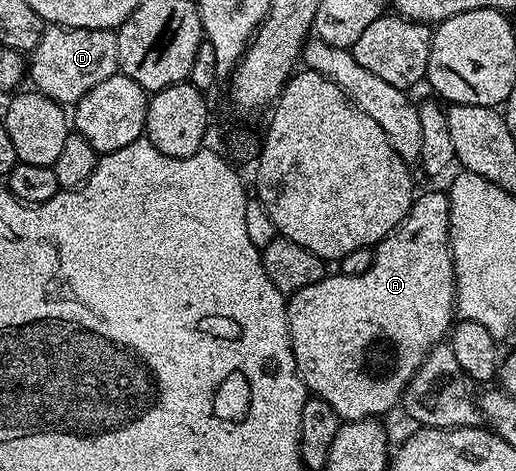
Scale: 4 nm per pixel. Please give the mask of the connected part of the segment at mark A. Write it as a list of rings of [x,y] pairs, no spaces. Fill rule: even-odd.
[[[443,190],[440,191],[428,191],[425,195],[417,194],[412,200],[412,208],[406,213],[406,217],[396,228],[383,239],[381,243],[376,244],[372,253],[372,264],[370,269],[366,269],[366,273],[358,273],[357,275],[341,275],[339,273],[328,273],[322,281],[318,281],[314,285],[306,285],[306,289],[298,289],[293,295],[287,296],[286,306],[288,309],[288,332],[290,333],[290,341],[292,342],[292,352],[294,353],[294,361],[296,362],[296,368],[300,374],[300,379],[304,382],[305,388],[315,398],[326,401],[326,405],[331,405],[334,409],[334,413],[338,413],[341,420],[347,421],[350,419],[375,419],[377,417],[384,417],[384,414],[391,409],[392,406],[399,404],[404,397],[404,390],[408,388],[408,382],[411,381],[416,374],[418,374],[421,365],[424,363],[424,358],[431,353],[439,345],[439,343],[445,342],[446,336],[449,334],[450,328],[454,323],[454,308],[456,305],[456,274],[454,273],[454,265],[452,264],[452,244],[448,238],[448,226],[450,225],[450,205],[448,204],[447,194]]]

